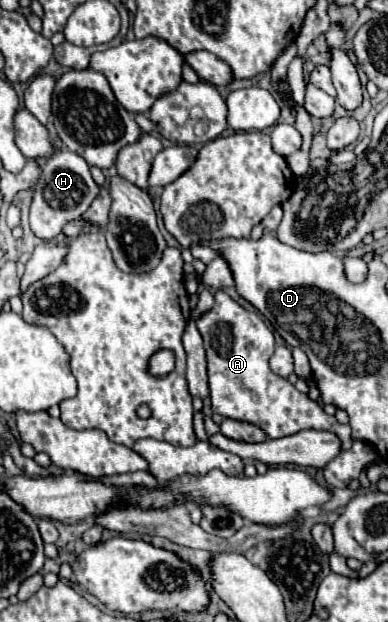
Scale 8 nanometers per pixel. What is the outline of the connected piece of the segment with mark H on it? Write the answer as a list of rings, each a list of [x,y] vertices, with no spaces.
[[[70,150],[56,152],[42,164],[42,172],[36,182],[34,198],[30,204],[30,228],[36,236],[44,240],[54,240],[62,234],[62,228],[68,222],[80,218],[90,208],[98,194],[100,186],[94,182],[88,162],[80,154],[74,154]]]

